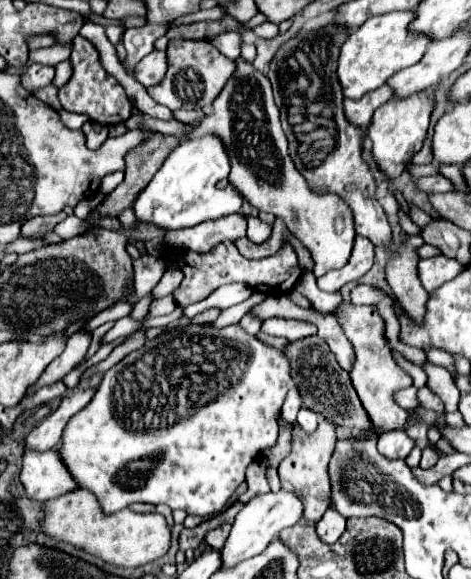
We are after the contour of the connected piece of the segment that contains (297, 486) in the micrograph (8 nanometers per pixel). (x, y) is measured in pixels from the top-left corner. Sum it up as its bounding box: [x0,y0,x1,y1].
[279,421,337,523]

